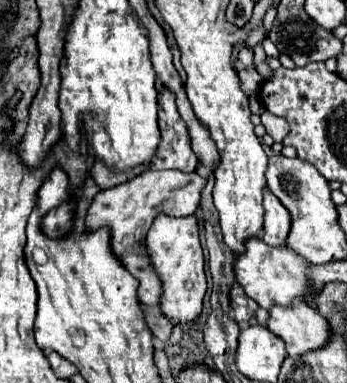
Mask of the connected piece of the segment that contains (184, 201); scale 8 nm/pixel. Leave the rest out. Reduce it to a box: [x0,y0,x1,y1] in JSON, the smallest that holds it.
[85,169,207,305]

